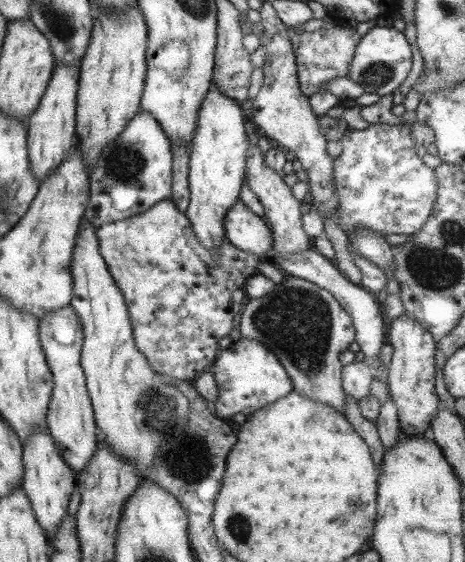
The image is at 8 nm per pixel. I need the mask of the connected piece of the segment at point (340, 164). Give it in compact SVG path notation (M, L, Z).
M379 123L364 130L348 129L340 138L342 154L335 160L334 184L339 198L338 224L347 236L356 228L372 229L375 233L416 234L434 208L438 182L435 170L428 167L416 153L416 144L410 136L411 126Z

